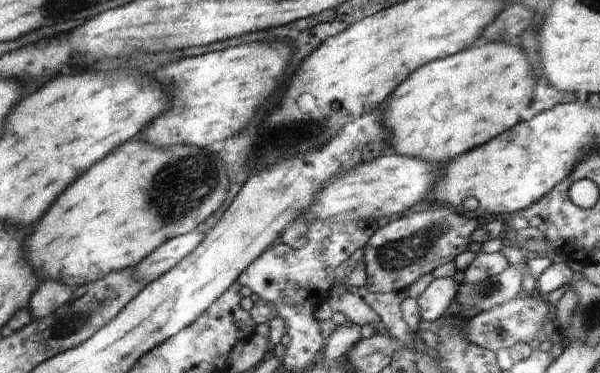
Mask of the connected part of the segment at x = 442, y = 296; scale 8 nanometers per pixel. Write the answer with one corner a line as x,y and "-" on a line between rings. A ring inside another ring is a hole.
458,277
434,279
417,298
422,321
436,321
442,317
455,302
459,284

